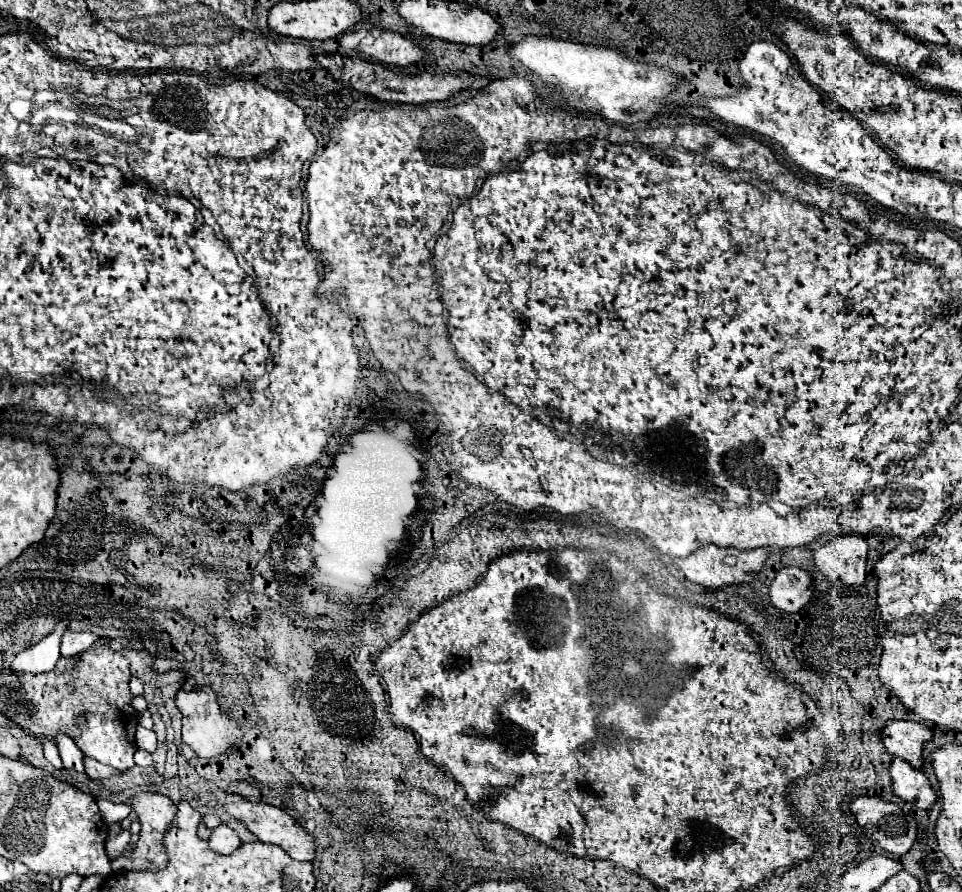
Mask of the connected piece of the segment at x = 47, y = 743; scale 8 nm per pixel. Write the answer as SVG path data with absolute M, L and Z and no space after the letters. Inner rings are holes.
M39 735L39 739L41 739L41 743L43 743L43 749L45 749L45 757L47 757L47 761L49 761L55 769L61 769L63 763L61 763L61 757L59 757L57 745L55 745L51 739L47 739L47 735Z

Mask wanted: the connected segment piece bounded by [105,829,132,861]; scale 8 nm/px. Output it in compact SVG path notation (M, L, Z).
M125 829L117 836L106 840L105 849L111 861L123 853L130 842L131 836L129 829Z

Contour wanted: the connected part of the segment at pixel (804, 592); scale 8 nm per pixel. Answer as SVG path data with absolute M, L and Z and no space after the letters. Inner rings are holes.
M783 567L769 585L769 601L775 609L795 613L809 603L813 595L813 579L799 567Z

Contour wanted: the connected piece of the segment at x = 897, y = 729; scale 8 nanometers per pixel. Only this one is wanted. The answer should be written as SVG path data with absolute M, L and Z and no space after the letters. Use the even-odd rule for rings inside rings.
M887 721L887 725L879 733L885 751L891 757L905 759L911 767L921 769L921 751L923 743L931 739L931 729L927 725L915 721Z

